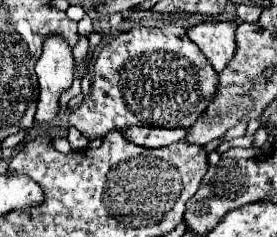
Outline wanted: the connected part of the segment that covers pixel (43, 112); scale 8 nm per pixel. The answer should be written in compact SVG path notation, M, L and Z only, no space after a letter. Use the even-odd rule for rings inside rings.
M49 35L43 43L43 53L35 65L39 77L39 103L35 121L49 123L59 109L59 97L67 91L75 79L73 49L61 35Z

